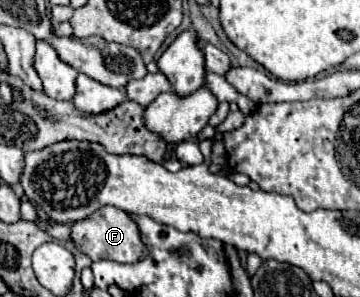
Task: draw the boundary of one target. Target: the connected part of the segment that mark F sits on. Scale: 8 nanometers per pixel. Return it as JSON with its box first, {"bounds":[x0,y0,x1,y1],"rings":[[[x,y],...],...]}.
{"bounds":[71,207,145,263],"rings":[[[103,207],[95,211],[91,217],[73,223],[71,227],[71,239],[77,245],[77,249],[85,255],[89,255],[93,261],[111,259],[117,263],[137,263],[145,253],[145,243],[141,241],[141,233],[137,229],[137,223],[131,219],[129,213],[117,209],[117,207]]]}

